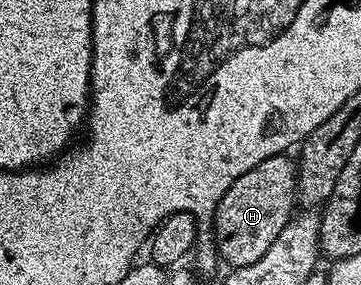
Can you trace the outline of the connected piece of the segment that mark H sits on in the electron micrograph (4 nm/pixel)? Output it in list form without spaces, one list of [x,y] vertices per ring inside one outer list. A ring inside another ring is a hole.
[[[288,155],[272,156],[259,166],[251,166],[247,174],[231,182],[231,190],[223,194],[214,214],[214,238],[217,255],[233,268],[251,266],[267,254],[267,246],[283,234],[298,207],[297,166]],[[294,207],[294,208],[293,208]]]

